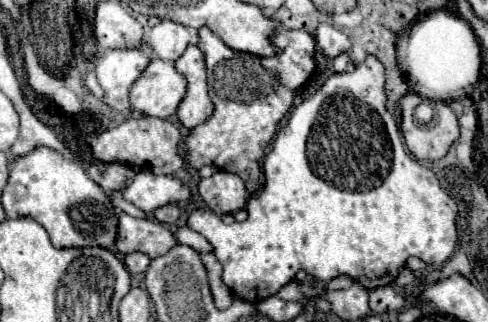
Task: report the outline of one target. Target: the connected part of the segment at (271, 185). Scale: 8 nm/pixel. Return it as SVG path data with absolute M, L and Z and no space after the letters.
M368 57L362 65L358 65L350 73L334 73L334 75L330 75L326 79L326 83L310 99L302 101L292 111L286 127L280 129L280 133L278 133L278 137L276 137L276 141L272 145L270 155L266 155L266 159L264 159L264 179L266 179L264 189L260 193L256 193L246 205L246 211L248 211L246 221L226 225L210 209L196 209L186 219L188 227L198 231L200 235L204 235L208 239L208 243L212 245L212 249L214 249L212 253L216 255L216 259L222 265L222 281L232 291L232 295L236 299L242 299L242 301L248 301L248 303L258 303L258 299L266 299L270 295L276 295L286 283L290 283L294 279L294 275L300 269L304 269L306 273L310 273L316 279L322 279L322 281L330 281L330 279L334 279L338 275L348 275L354 281L358 281L360 285L364 285L366 289L376 289L376 287L382 287L382 285L390 285L396 279L398 271L404 267L408 257L414 255L414 257L422 259L424 263L438 267L452 255L452 251L456 247L458 235L456 235L456 221L454 219L456 219L458 207L456 207L454 199L448 197L442 191L436 175L428 167L424 167L414 155L410 155L406 151L404 139L402 139L400 129L396 125L396 117L386 109L384 67L376 57Z

